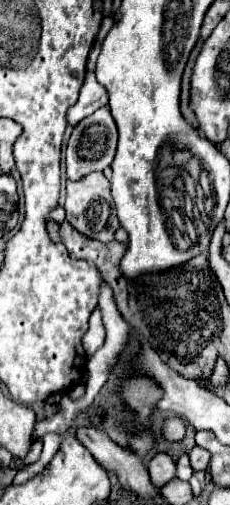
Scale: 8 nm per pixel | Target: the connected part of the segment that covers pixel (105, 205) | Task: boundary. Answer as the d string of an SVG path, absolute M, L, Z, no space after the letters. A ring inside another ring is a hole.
M99 171L85 175L79 181L67 181L67 201L65 201L67 221L83 235L93 237L101 243L113 241L113 233L119 229L119 219L115 215L113 199L111 199L111 183Z

